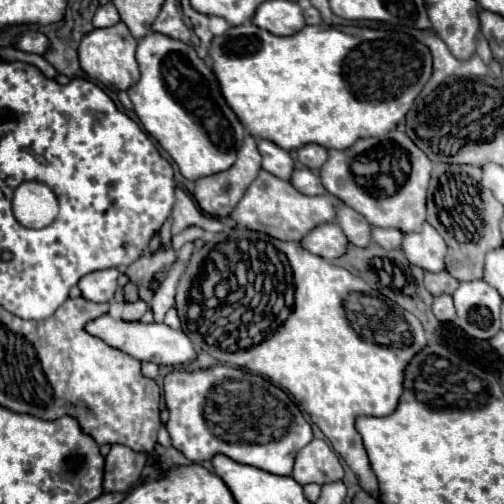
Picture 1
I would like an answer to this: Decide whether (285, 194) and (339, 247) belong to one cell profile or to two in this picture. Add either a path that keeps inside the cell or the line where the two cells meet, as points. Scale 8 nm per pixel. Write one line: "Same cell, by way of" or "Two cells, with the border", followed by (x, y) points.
Two cells, with the border (300, 242), (301, 239), (305, 237), (305, 235), (309, 233), (309, 231), (313, 229), (314, 226), (322, 225), (326, 222), (336, 222)

